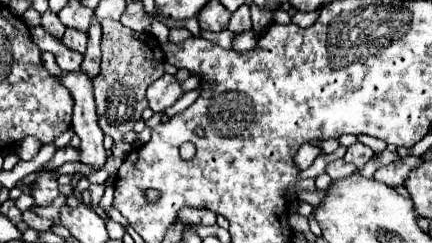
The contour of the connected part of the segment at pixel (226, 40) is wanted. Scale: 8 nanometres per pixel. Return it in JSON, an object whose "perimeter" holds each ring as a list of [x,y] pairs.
{"perimeter":[[[227,29],[220,33],[213,33],[208,30],[201,30],[201,37],[212,41],[213,43],[216,43],[217,45],[220,45],[221,47],[224,47],[226,49],[232,47],[232,41],[234,36],[235,34],[231,31],[228,31]]]}

